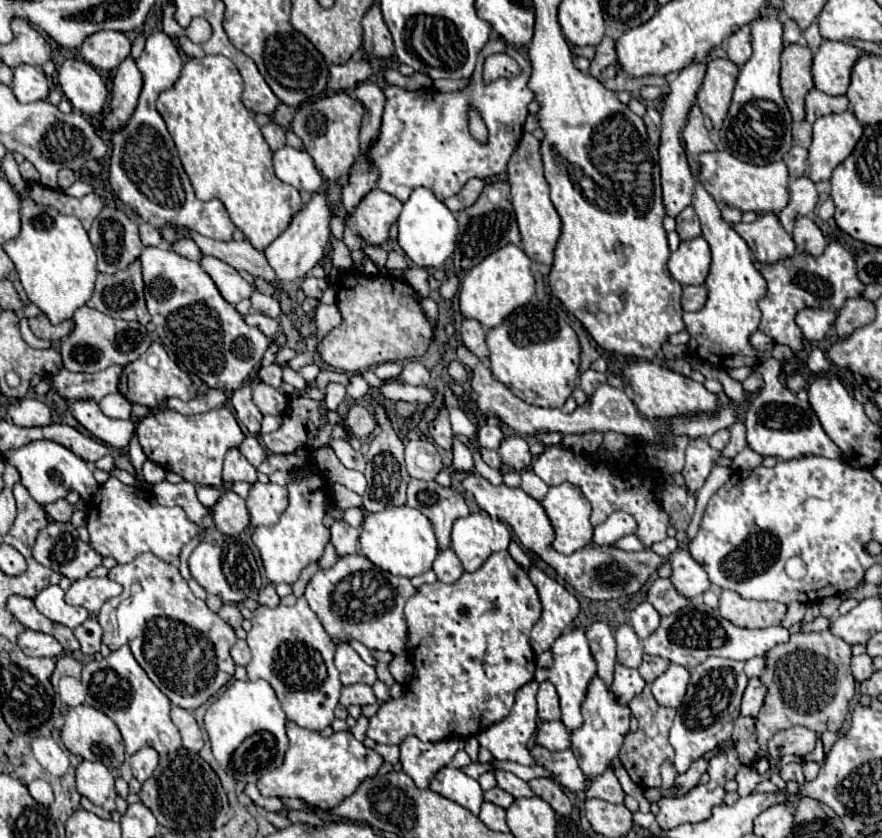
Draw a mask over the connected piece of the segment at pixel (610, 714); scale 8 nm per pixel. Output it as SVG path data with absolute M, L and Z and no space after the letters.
M594 675L594 679L586 689L586 697L582 701L584 723L572 733L572 751L574 755L578 755L578 763L590 781L602 775L610 767L610 761L618 755L622 741L628 733L630 715L632 715L630 707L622 705L614 695L614 691L598 675Z

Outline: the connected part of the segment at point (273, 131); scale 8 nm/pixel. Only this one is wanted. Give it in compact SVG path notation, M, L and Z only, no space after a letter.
M276 123L264 125L262 133L264 133L264 139L266 139L266 143L270 145L272 151L278 151L286 145L286 135L284 135L284 129L280 125L276 125Z

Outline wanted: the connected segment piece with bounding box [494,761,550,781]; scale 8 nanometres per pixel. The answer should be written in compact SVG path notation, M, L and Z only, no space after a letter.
M496 761L496 767L494 769L504 769L504 771L512 771L514 775L518 775L520 779L524 781L530 781L534 777L550 777L548 771L542 771L542 767L526 767L526 765L520 765L520 763L502 763L502 761Z

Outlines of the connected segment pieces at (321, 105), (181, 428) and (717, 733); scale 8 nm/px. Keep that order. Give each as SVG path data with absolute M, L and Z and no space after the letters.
M336 93L332 97L324 97L314 103L302 103L302 107L298 107L292 121L292 131L304 141L308 153L312 155L318 167L318 173L328 183L334 183L334 179L346 175L354 165L356 157L360 155L358 133L360 133L362 115L364 115L362 103L358 103L346 93Z
M166 399L158 405L156 415L138 423L136 435L150 461L166 471L174 471L184 481L208 487L222 487L222 459L230 447L238 447L244 441L244 433L228 407L197 415L180 415L166 407Z
M706 659L690 671L690 685L684 703L676 709L676 719L670 729L670 745L676 751L676 773L686 773L690 763L714 749L718 743L732 737L734 721L740 715L740 699L746 689L748 677L742 671L744 663L732 659Z

